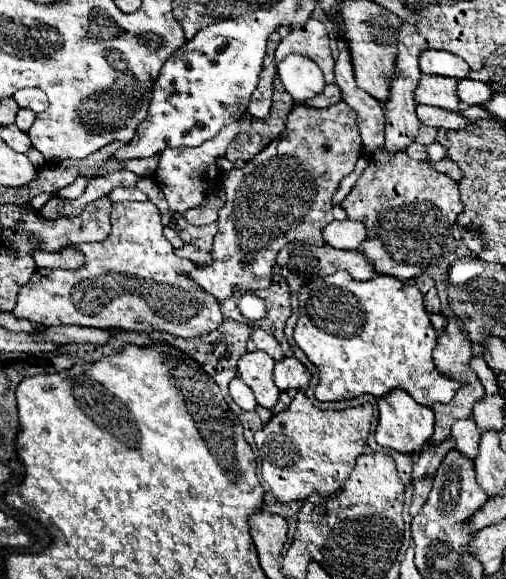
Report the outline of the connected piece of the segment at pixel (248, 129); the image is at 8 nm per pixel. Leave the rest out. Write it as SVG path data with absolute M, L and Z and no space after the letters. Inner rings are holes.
M278 77L274 79L274 97L272 109L266 119L252 119L250 115L240 119L240 133L228 145L226 157L228 161L250 161L258 155L272 139L280 137L286 127L286 117L294 107L294 99L282 89Z

